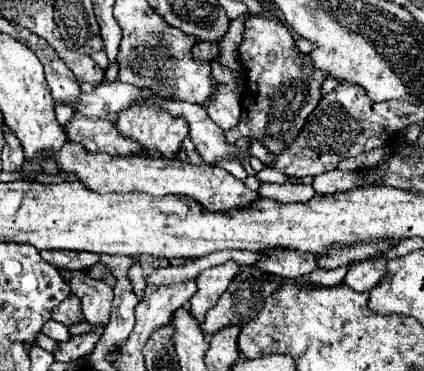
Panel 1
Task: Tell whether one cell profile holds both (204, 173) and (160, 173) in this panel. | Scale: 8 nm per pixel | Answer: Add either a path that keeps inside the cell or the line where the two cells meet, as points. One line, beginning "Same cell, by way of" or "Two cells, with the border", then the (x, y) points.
Same cell, by way of (183, 176)

